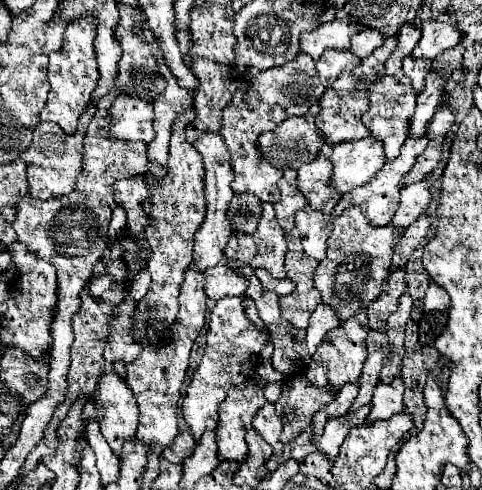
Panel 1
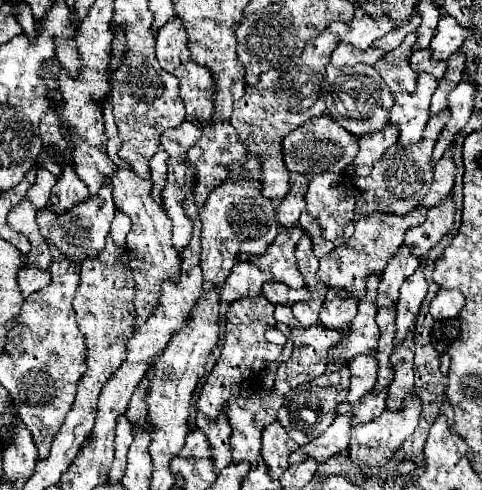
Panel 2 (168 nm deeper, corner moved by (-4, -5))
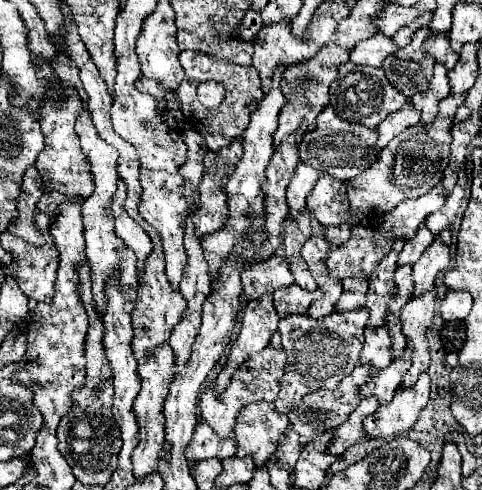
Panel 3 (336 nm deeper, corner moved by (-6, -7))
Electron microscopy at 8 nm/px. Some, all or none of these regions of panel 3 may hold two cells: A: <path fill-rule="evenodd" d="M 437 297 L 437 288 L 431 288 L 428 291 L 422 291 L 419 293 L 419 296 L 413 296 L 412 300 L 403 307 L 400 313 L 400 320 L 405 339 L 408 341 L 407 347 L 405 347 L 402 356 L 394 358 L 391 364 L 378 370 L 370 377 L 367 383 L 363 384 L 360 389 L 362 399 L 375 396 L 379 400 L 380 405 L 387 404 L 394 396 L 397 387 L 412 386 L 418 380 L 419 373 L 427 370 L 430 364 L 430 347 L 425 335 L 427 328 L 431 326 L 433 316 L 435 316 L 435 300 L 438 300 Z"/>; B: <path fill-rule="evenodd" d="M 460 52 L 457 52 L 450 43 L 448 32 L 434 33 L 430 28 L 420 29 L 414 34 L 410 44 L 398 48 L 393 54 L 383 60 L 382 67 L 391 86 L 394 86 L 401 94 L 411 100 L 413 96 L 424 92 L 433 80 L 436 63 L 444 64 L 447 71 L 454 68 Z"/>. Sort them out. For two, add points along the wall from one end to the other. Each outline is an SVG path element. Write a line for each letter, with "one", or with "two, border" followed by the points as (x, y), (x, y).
A: two, border (408, 343), (411, 344), (410, 365), (399, 382), (400, 386)
B: two, border (430, 31), (423, 42), (423, 46), (436, 62)

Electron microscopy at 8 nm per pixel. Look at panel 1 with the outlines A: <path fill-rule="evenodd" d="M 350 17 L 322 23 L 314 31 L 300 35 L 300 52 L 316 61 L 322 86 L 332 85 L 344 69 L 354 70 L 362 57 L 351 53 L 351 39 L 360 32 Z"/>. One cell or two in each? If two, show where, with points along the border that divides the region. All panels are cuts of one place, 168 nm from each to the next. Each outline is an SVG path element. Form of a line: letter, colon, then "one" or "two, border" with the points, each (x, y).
A: two, border (349, 50), (329, 47), (320, 55), (316, 62)

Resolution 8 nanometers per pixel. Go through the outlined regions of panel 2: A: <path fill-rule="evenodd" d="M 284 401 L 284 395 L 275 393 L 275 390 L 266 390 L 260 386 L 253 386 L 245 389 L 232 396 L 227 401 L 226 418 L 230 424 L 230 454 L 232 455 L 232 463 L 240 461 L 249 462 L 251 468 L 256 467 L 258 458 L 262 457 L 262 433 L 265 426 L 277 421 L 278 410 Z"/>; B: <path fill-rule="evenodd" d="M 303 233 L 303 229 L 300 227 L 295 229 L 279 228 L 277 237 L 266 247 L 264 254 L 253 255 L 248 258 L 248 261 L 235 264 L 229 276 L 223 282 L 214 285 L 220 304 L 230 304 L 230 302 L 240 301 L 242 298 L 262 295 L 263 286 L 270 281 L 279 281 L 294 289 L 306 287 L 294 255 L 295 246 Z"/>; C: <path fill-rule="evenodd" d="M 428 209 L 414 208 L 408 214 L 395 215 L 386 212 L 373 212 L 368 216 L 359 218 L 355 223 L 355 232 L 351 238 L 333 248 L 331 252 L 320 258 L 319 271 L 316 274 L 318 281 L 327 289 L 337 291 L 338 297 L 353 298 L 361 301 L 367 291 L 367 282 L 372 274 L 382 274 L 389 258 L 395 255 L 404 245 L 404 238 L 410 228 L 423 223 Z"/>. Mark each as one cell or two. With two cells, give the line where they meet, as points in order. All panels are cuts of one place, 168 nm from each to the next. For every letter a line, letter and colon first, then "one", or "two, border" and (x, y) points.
A: one
B: two, border (248, 261), (251, 261), (263, 271), (268, 271), (274, 280)
C: one

